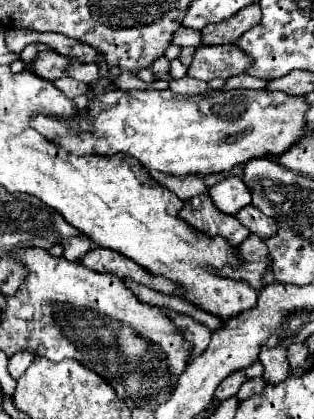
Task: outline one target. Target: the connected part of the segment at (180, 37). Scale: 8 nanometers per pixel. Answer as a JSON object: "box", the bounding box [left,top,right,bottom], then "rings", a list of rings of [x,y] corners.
{"box":[173,27,201,47],"rings":[[[179,27],[173,37],[173,43],[179,47],[187,47],[187,45],[201,47],[201,33],[195,29],[189,29],[189,27]]]}

